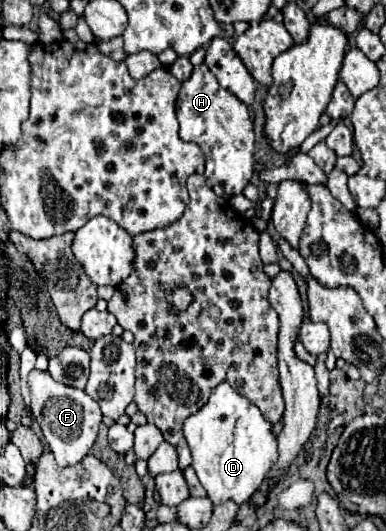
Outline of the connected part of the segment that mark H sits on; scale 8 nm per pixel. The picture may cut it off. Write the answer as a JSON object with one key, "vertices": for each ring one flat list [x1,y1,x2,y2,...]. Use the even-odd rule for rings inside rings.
{"vertices":[[206,64,194,66,192,76,182,82,182,90,176,100,176,118,180,124,180,138,196,142,206,158,206,182,208,186,224,198,242,194,244,186,250,182,254,164,254,130,248,108,228,90,220,88,216,76]]}

